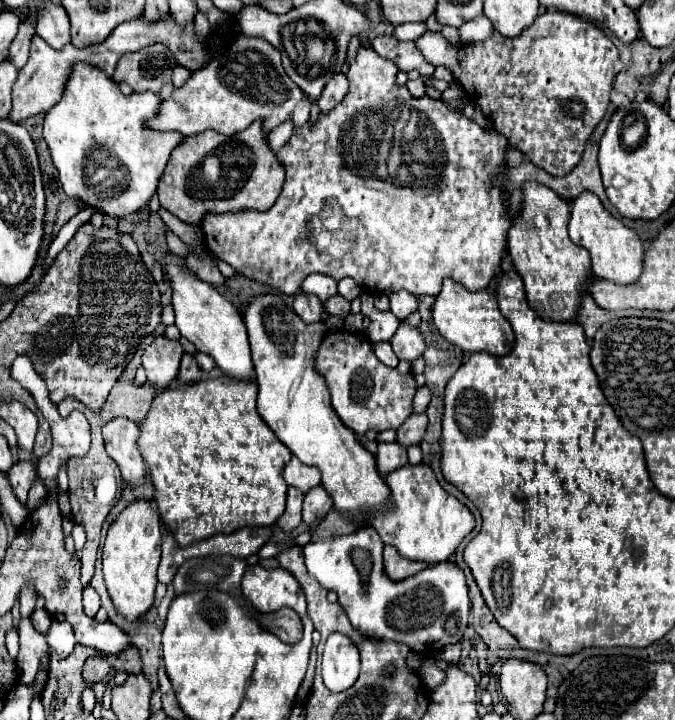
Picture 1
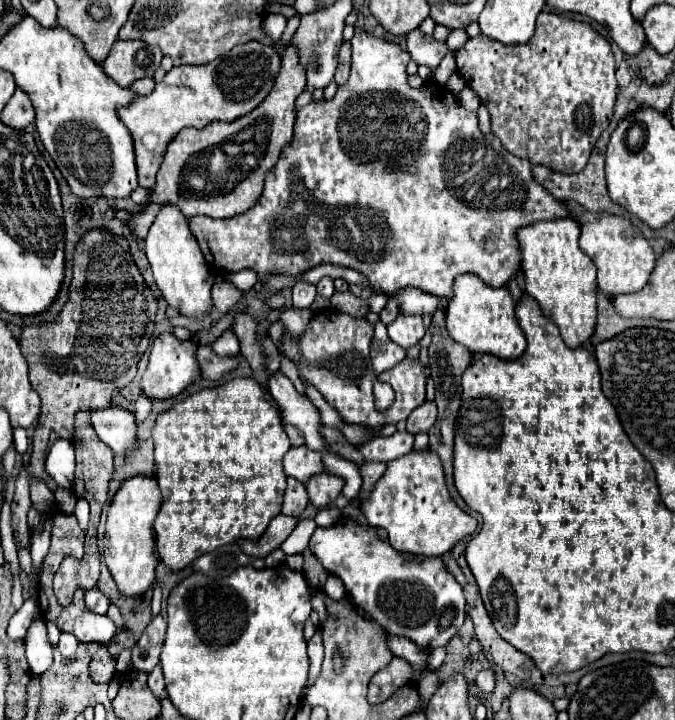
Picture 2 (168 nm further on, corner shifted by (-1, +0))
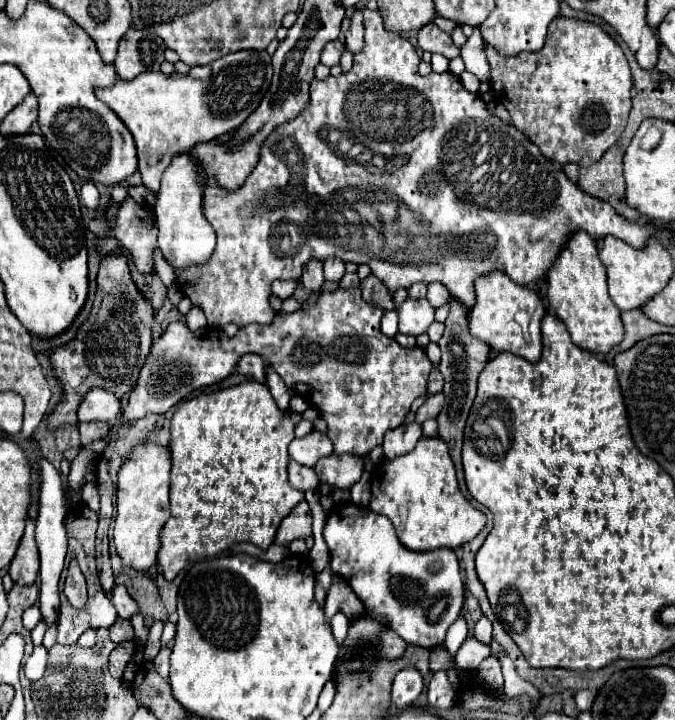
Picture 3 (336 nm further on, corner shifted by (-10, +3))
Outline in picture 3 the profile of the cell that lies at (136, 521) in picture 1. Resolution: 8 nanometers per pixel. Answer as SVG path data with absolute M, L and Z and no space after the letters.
M143 443L135 447L127 463L119 469L117 517L113 541L121 561L127 567L143 573L147 573L157 563L159 531L169 517L169 469L171 469L169 449L153 443Z

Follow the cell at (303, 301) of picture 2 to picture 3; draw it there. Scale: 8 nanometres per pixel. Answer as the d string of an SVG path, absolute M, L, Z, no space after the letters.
M311 259L307 263L307 267L303 269L303 277L301 277L301 283L307 291L321 291L321 285L323 285L323 263L317 261L317 259Z

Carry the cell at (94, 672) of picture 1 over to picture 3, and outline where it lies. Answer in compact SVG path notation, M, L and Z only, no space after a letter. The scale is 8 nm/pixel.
M127 641L127 643L123 643L123 645L117 645L117 647L111 651L107 665L109 665L109 673L111 673L115 679L121 679L123 669L125 669L125 665L129 663L133 651L135 651L135 643L133 643L133 641L131 641L131 643Z

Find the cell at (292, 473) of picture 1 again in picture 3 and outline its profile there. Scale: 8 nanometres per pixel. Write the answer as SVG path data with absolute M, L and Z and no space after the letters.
M311 431L301 439L293 439L289 445L289 457L305 467L313 467L319 459L329 457L333 453L333 443L327 435L319 431Z

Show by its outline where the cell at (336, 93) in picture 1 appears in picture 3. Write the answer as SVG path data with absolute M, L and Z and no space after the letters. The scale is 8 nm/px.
M359 9L351 17L351 27L345 33L345 45L351 55L357 55L363 49L363 15Z

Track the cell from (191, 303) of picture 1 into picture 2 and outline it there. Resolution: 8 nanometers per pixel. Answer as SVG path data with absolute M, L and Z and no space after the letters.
M166 202L162 204L156 220L150 226L150 232L144 240L144 252L150 262L154 280L164 296L164 300L170 306L176 306L180 314L184 316L206 316L210 312L212 300L210 300L210 290L214 284L214 272L210 266L206 266L204 256L198 248L198 242L194 240L188 220L182 216L182 212Z

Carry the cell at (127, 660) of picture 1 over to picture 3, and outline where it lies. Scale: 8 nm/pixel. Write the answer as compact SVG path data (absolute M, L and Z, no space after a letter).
M117 619L117 623L109 629L109 633L111 633L111 641L117 645L135 639L135 631L127 619Z

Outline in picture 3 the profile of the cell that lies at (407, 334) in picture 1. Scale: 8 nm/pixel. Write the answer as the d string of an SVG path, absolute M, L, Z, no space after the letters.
M405 299L397 313L399 313L399 333L417 337L421 333L427 333L429 325L433 323L435 309L429 305L427 299Z

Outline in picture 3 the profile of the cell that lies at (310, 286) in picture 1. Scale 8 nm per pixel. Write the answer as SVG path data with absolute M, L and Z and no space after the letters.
M329 257L323 263L323 271L325 271L325 279L327 281L339 281L345 275L345 263L339 261L337 257Z

